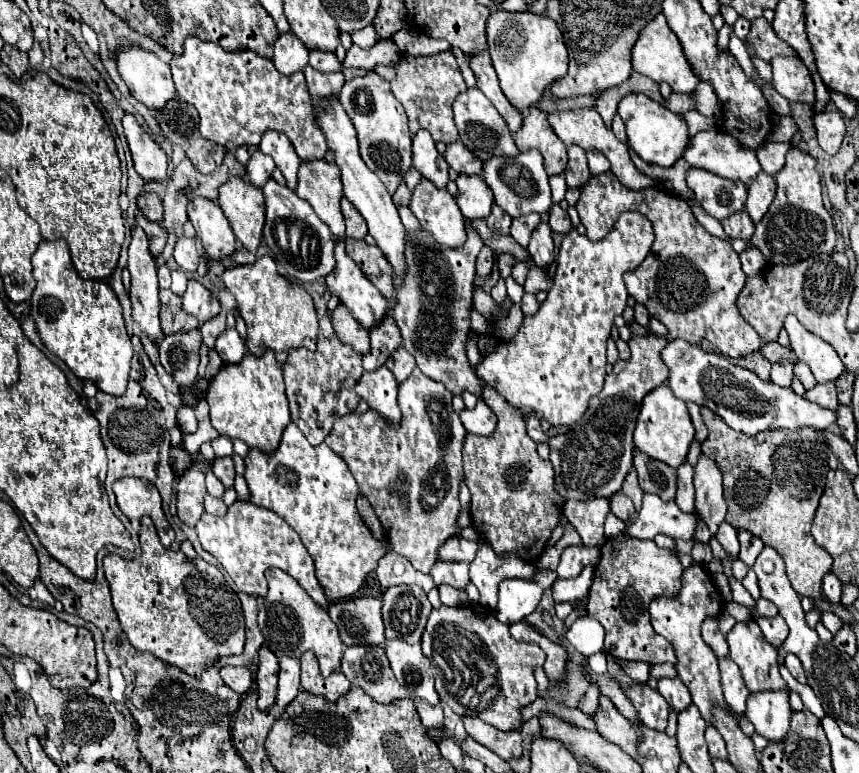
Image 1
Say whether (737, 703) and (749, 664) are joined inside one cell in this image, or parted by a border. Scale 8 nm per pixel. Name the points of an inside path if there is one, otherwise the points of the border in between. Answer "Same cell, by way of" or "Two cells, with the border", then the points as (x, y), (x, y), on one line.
Two cells, with the border (729, 657), (738, 665), (739, 671), (742, 673), (743, 683), (746, 685), (746, 688), (748, 688), (748, 690), (751, 693)

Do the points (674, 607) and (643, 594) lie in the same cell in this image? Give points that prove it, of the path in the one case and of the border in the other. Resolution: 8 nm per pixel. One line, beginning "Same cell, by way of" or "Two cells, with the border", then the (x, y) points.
Two cells, with the border (675, 665), (677, 664), (677, 652), (674, 645), (654, 630), (649, 607), (655, 599), (677, 596), (682, 589), (681, 577), (685, 569)

